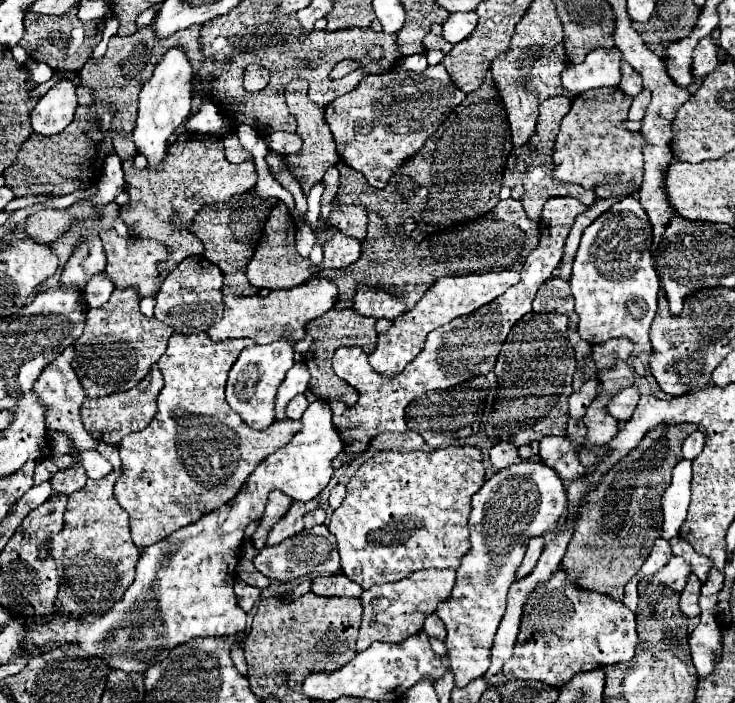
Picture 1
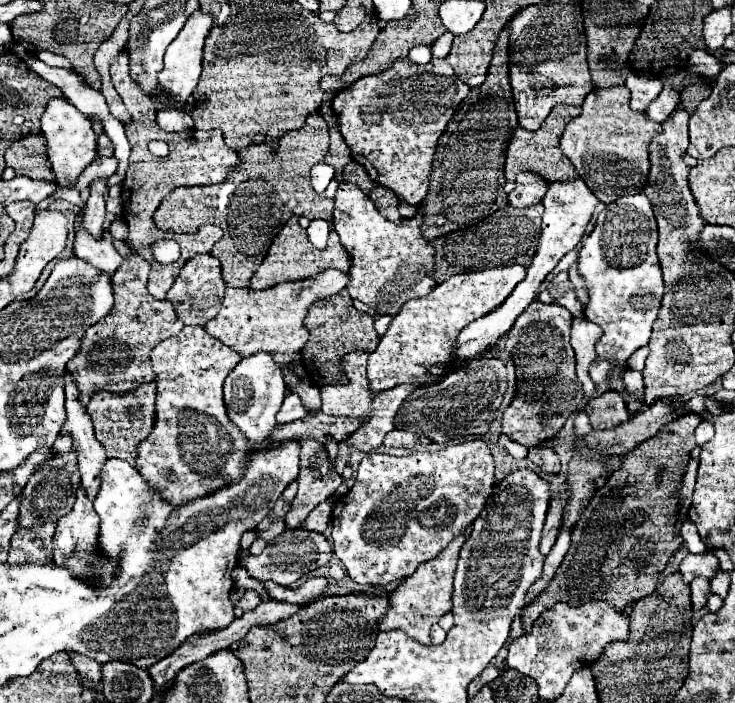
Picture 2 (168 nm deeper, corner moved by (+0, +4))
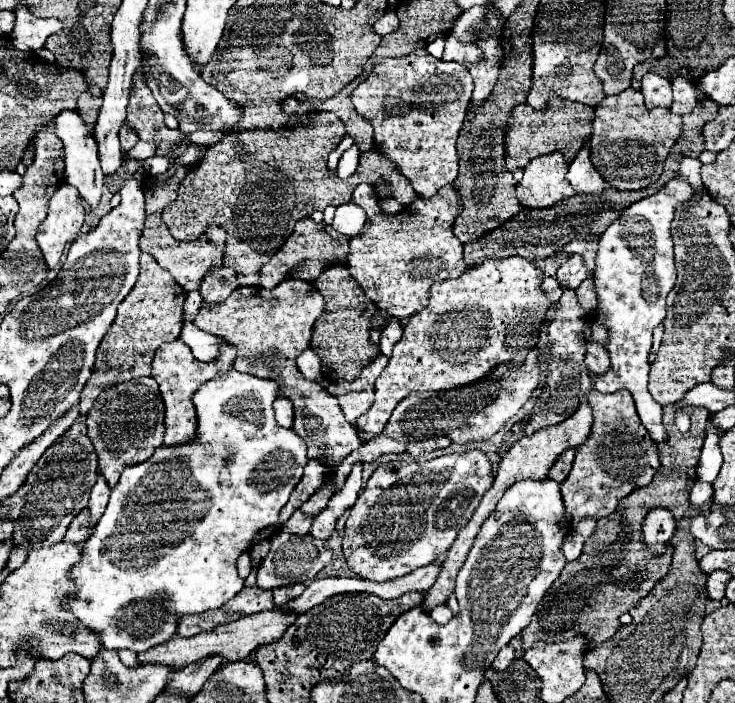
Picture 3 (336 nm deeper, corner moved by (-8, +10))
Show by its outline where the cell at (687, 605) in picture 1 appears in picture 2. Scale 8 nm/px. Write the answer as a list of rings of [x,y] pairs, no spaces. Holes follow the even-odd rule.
[[[694,578],[690,582],[690,588],[692,588],[692,608],[694,610],[704,608],[708,602],[708,596],[712,594],[710,592],[710,580],[708,578]]]

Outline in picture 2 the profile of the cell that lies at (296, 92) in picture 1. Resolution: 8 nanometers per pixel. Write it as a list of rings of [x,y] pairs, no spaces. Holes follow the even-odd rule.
[[[314,112],[308,116],[306,126],[296,132],[288,132],[280,138],[276,148],[268,148],[266,144],[250,144],[238,150],[238,164],[236,168],[230,170],[224,182],[212,184],[212,186],[202,186],[202,188],[176,188],[172,190],[164,202],[158,206],[154,212],[154,224],[160,230],[168,230],[174,234],[186,234],[186,232],[198,232],[202,222],[216,224],[224,230],[224,236],[220,242],[214,244],[212,256],[220,260],[222,264],[222,278],[227,287],[248,288],[252,274],[264,260],[264,250],[270,248],[274,236],[278,230],[292,218],[292,216],[306,216],[310,220],[322,218],[322,220],[332,220],[332,208],[334,200],[326,198],[324,194],[316,194],[312,184],[310,184],[310,170],[314,164],[324,162],[328,150],[328,124],[326,120]]]

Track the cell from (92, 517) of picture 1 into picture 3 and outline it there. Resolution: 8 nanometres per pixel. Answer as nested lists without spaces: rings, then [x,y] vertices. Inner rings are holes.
[[[84,508],[68,526],[68,532],[64,536],[64,542],[68,544],[82,544],[84,538],[88,538],[88,508]]]

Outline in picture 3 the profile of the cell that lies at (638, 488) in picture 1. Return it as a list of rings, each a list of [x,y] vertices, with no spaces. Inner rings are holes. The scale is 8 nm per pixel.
[[[688,408],[690,416],[690,432],[672,432],[664,444],[656,442],[660,468],[648,486],[636,488],[632,494],[620,500],[616,512],[604,520],[598,520],[596,532],[586,540],[580,558],[568,562],[564,572],[554,580],[546,596],[540,600],[532,622],[524,628],[522,636],[522,650],[528,650],[536,640],[544,642],[558,642],[574,638],[576,634],[584,634],[590,642],[590,648],[596,648],[604,640],[608,640],[620,626],[620,614],[630,612],[640,598],[644,598],[660,578],[666,576],[670,562],[672,562],[672,540],[668,540],[664,556],[652,556],[648,552],[648,544],[642,538],[642,522],[644,516],[652,508],[668,508],[674,512],[676,522],[680,524],[690,512],[688,494],[694,486],[696,478],[696,464],[702,450],[704,440],[704,424],[710,418],[706,408]],[[696,434],[702,434],[702,440],[694,440]]]

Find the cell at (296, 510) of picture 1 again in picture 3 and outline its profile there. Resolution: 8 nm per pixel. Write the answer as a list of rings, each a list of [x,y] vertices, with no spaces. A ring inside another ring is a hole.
[[[290,278],[290,280],[282,280],[272,290],[266,290],[262,286],[240,286],[222,304],[216,304],[216,306],[202,304],[198,316],[194,318],[194,324],[198,328],[202,328],[204,332],[222,336],[224,340],[232,342],[238,348],[238,356],[234,360],[234,368],[236,370],[250,372],[250,374],[260,376],[260,378],[272,378],[272,380],[276,380],[280,384],[280,396],[286,396],[286,398],[292,400],[292,404],[294,404],[294,430],[308,444],[308,458],[324,464],[326,468],[330,468],[324,484],[314,492],[312,498],[308,498],[300,506],[300,510],[306,512],[306,514],[318,514],[320,510],[326,508],[330,496],[334,494],[332,492],[332,480],[336,476],[338,464],[348,456],[348,452],[354,452],[362,444],[360,438],[358,438],[356,428],[350,422],[346,422],[344,414],[340,412],[340,406],[336,404],[336,398],[330,392],[326,392],[326,388],[322,388],[318,382],[306,380],[298,372],[298,368],[296,368],[296,358],[300,356],[300,352],[304,352],[304,348],[310,346],[312,326],[314,326],[316,318],[322,314],[322,310],[324,310],[324,300],[322,300],[320,292],[316,290],[316,286],[312,282],[304,282],[304,280]]]

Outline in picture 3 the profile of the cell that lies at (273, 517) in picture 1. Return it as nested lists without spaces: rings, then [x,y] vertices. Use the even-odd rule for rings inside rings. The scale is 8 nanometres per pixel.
[[[310,460],[310,462],[304,466],[304,476],[302,476],[300,484],[294,488],[288,504],[280,510],[280,522],[282,522],[282,524],[292,516],[292,512],[294,512],[296,508],[302,506],[304,500],[308,500],[308,498],[322,486],[326,474],[328,474],[328,468],[322,466],[320,462]]]

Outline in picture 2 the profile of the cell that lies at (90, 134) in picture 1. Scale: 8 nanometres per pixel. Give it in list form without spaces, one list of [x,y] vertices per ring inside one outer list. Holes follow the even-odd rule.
[[[42,134],[16,140],[6,150],[6,164],[12,166],[18,176],[28,176],[32,180],[54,180]]]

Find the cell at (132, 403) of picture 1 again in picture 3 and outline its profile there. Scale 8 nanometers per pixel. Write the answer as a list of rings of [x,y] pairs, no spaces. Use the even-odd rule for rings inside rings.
[[[150,376],[136,378],[132,382],[116,384],[104,390],[96,398],[92,410],[88,412],[86,424],[88,424],[88,438],[92,440],[98,454],[100,470],[110,488],[114,488],[126,466],[148,460],[156,452],[156,448],[162,446],[164,404],[156,380]]]

